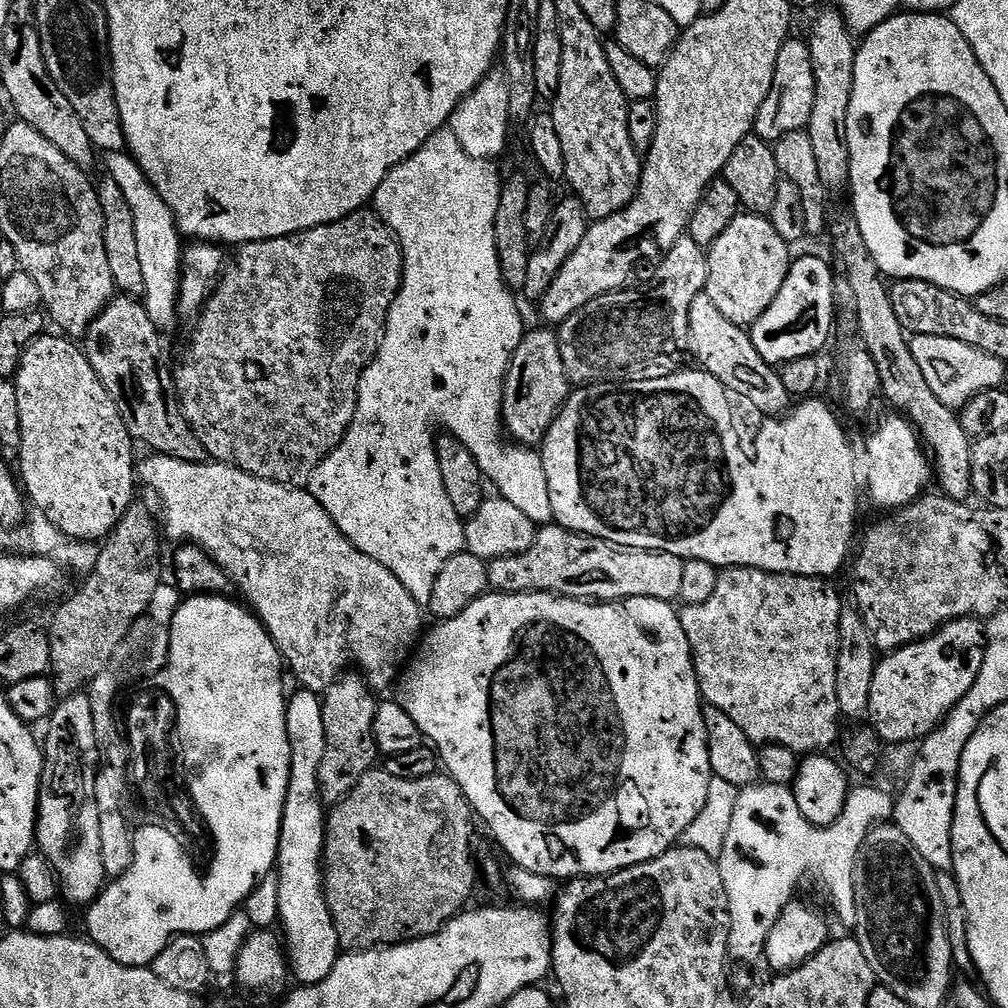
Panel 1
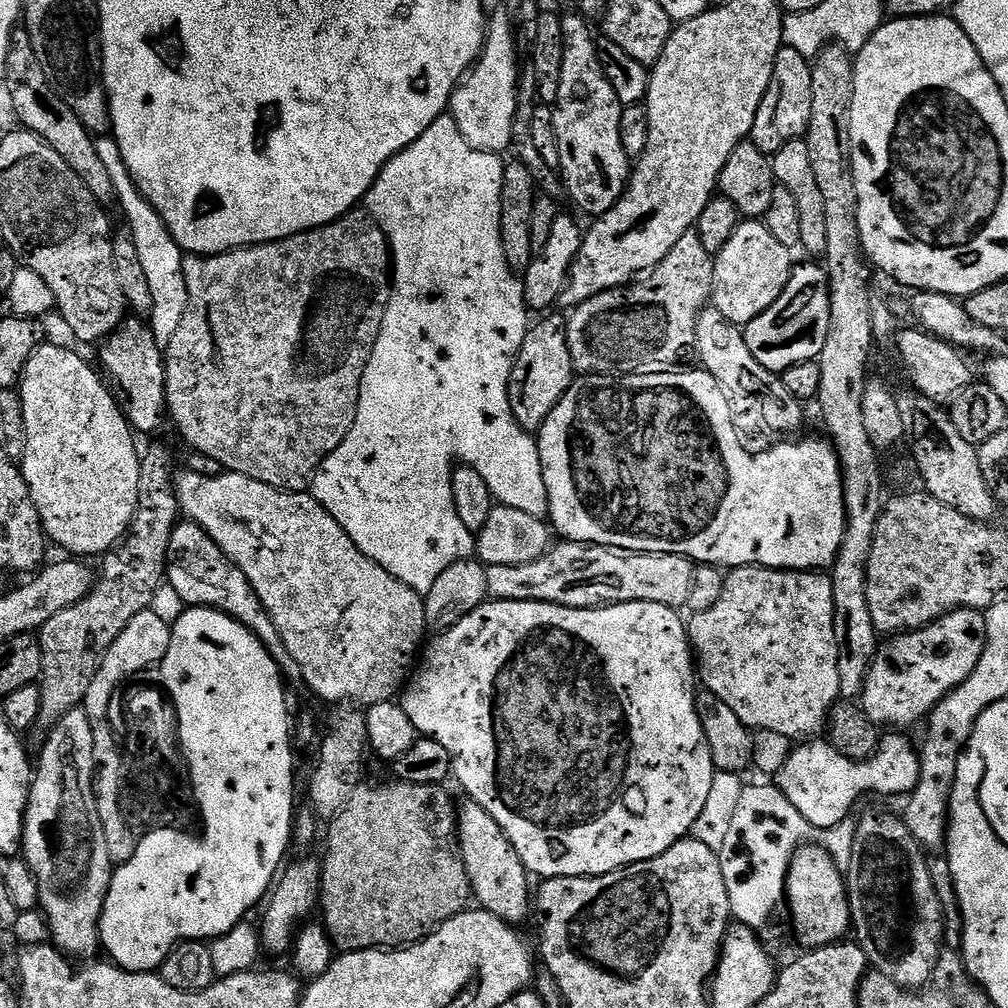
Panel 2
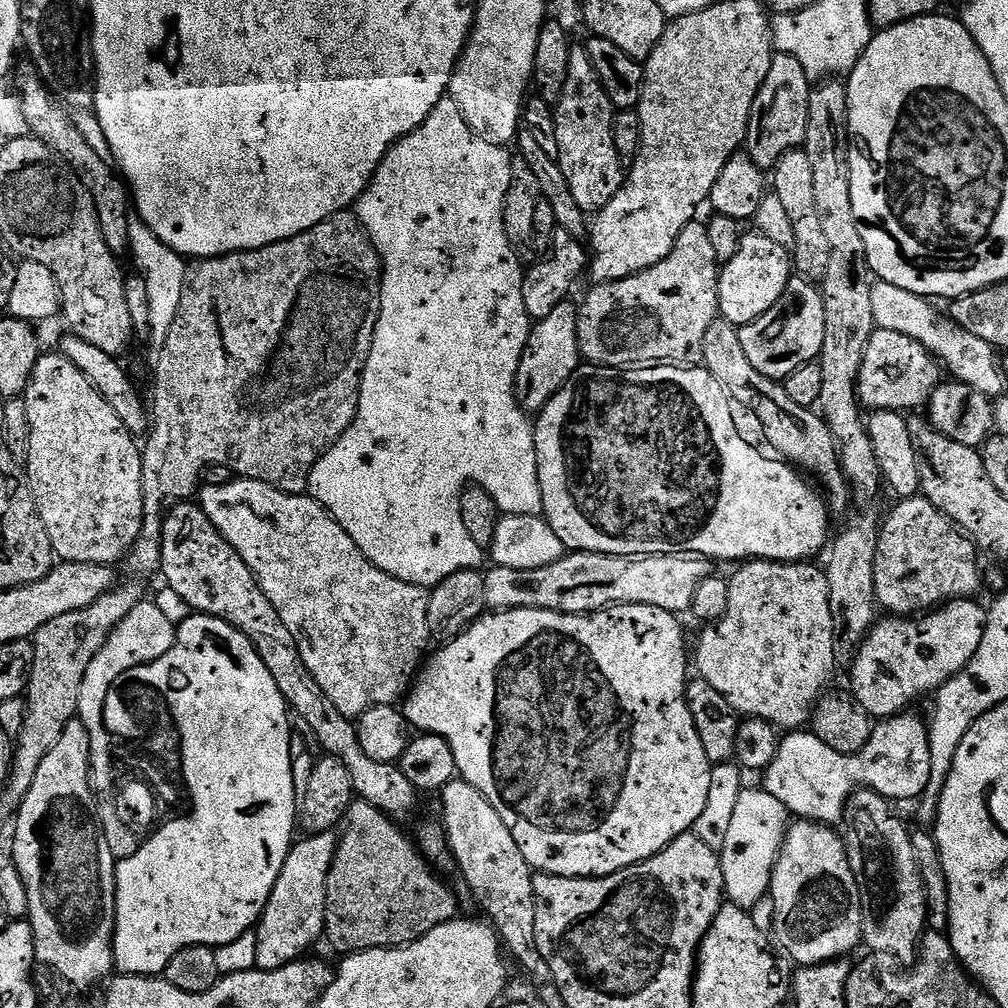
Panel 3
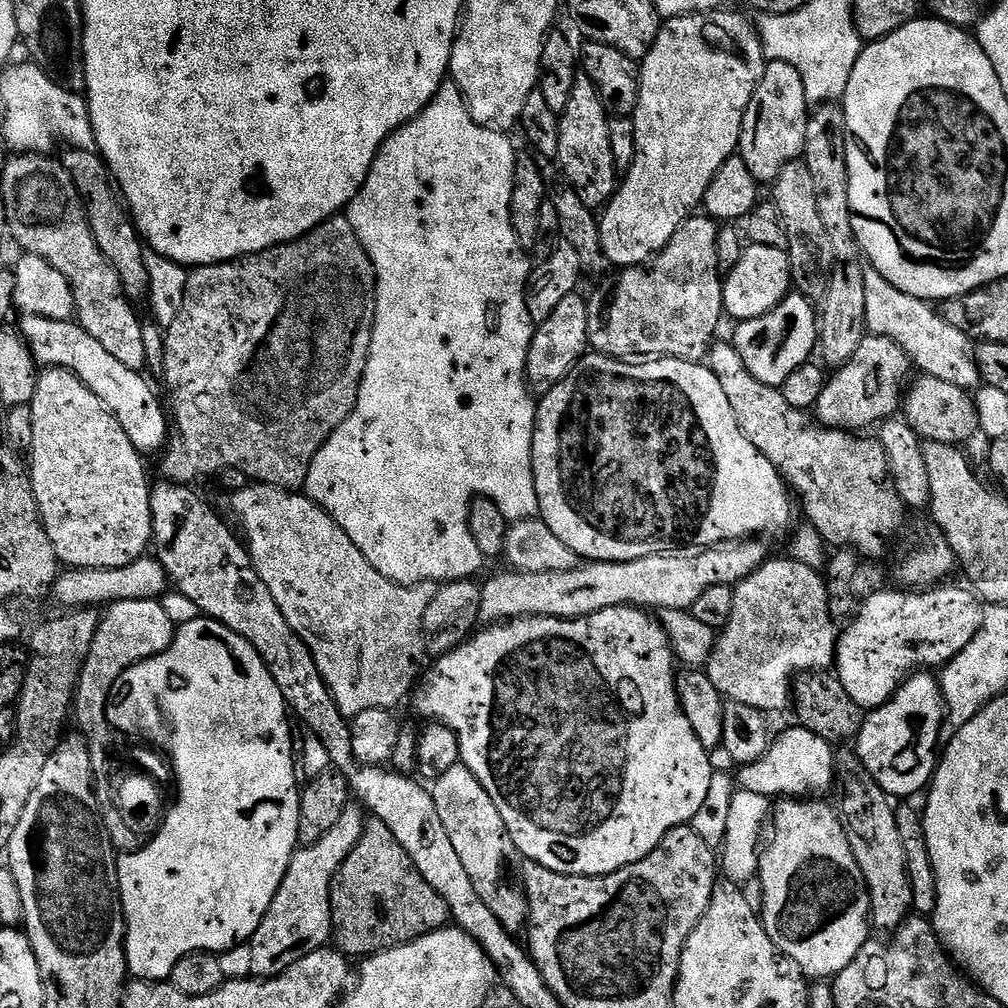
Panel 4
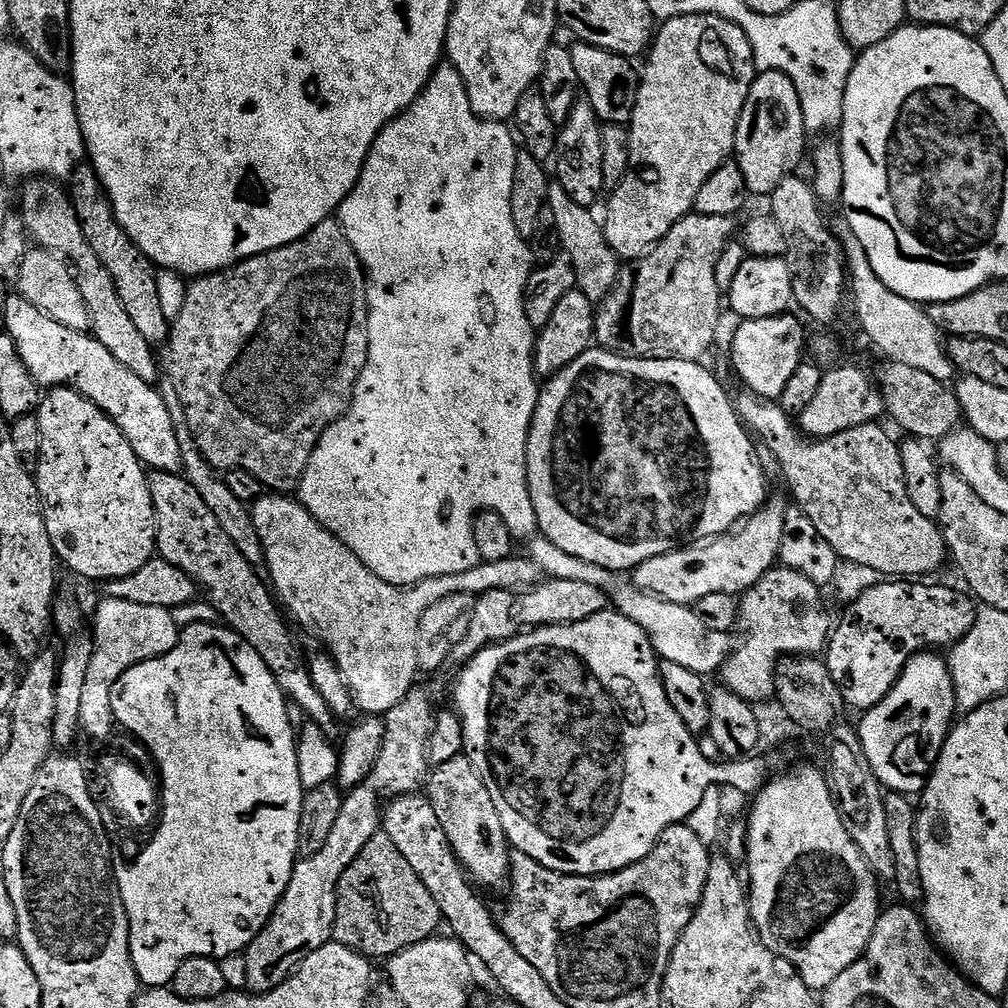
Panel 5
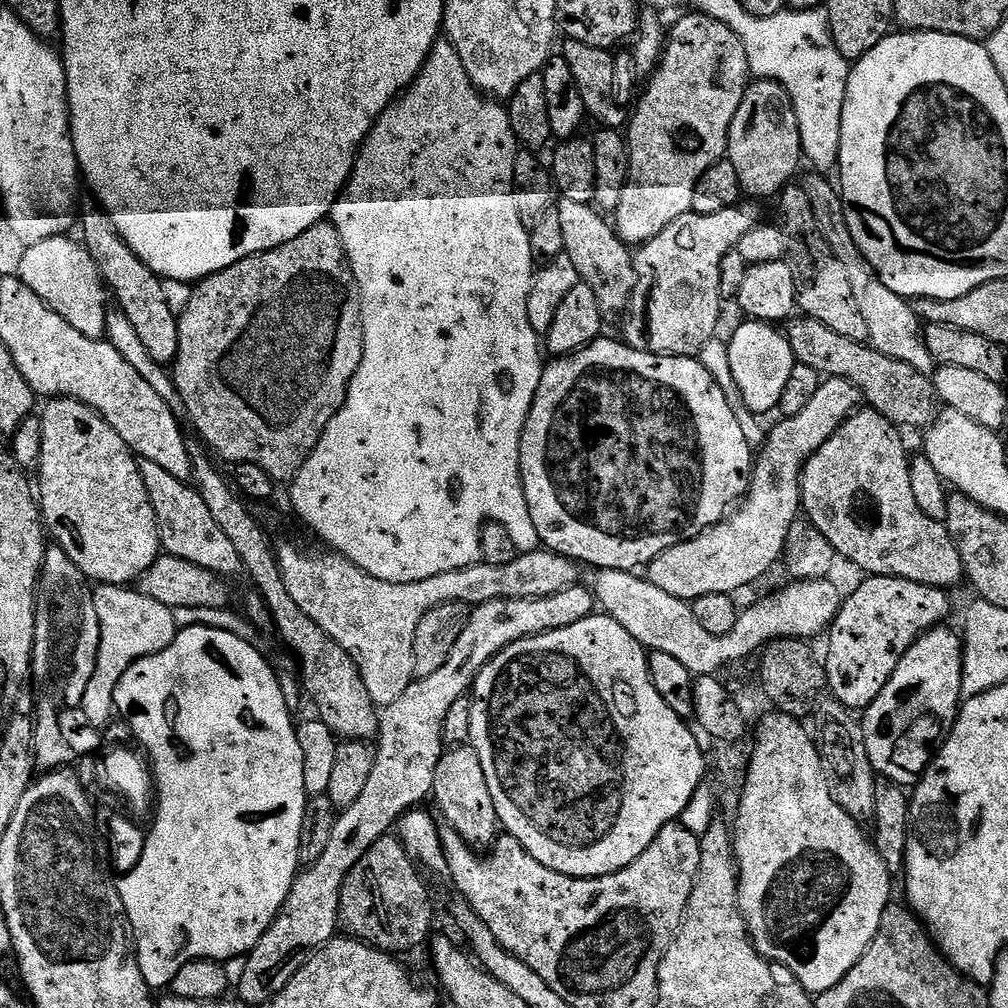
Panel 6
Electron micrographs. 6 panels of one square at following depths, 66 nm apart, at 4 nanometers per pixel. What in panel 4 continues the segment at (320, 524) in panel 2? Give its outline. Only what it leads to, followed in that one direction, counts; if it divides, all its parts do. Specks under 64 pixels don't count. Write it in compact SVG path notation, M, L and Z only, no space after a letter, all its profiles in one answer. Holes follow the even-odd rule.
M253 483L246 490L231 493L230 500L254 570L262 582L266 582L266 590L270 590L274 602L278 602L282 618L290 622L294 634L302 638L310 650L340 713L351 718L362 714L362 710L395 709L395 704L402 703L421 679L420 663L426 660L424 615L426 606L434 602L437 585L431 580L421 584L396 584L378 574L378 570L366 562L362 550L350 542L350 534L307 495Z

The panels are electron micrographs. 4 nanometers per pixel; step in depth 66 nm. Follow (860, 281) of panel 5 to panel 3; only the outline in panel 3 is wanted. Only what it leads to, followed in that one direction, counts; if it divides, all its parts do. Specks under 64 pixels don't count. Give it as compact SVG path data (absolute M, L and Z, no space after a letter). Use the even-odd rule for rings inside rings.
M877 279L870 290L870 306L874 309L876 328L894 330L898 334L906 334L914 342L926 346L926 350L940 361L953 381L974 386L982 394L990 398L1000 398L1004 392L1004 372L1000 369L997 349L982 342L982 338L974 338L970 330L962 330L962 326L952 323L947 315L935 312L925 297L904 292L898 286Z

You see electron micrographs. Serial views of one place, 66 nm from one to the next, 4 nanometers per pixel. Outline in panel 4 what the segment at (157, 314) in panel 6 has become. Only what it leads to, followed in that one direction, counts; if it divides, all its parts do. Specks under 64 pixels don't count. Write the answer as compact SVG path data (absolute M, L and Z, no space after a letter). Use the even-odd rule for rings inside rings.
M68 150L68 153L62 156L62 163L70 178L74 178L74 186L78 186L80 197L84 200L90 234L94 234L98 250L102 250L102 254L106 254L106 258L114 266L124 287L124 295L133 302L143 301L150 286L150 274L146 274L144 261L146 245L140 238L140 231L136 228L135 222L128 214L124 197L120 195L104 159L92 150Z

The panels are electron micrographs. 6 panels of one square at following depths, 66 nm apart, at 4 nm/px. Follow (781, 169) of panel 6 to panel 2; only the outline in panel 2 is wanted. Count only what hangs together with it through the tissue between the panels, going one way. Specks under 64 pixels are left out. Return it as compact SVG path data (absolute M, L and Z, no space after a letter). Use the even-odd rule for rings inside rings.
M782 46L778 50L778 58L774 58L774 74L770 78L770 86L762 98L762 106L758 106L758 114L754 114L754 126L750 143L758 146L758 150L769 154L782 150L786 142L807 137L810 126L810 82L812 66L809 57L798 54L798 50Z

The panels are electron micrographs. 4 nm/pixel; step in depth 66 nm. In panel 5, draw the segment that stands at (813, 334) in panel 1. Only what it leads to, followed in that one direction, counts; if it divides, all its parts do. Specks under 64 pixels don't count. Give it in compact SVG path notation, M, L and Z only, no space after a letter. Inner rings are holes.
M792 314L774 318L746 320L739 325L736 337L732 340L731 367L735 375L740 375L743 387L764 400L779 401L786 381L794 375L794 370L802 363L800 351L805 351L806 336L804 328L792 317Z

